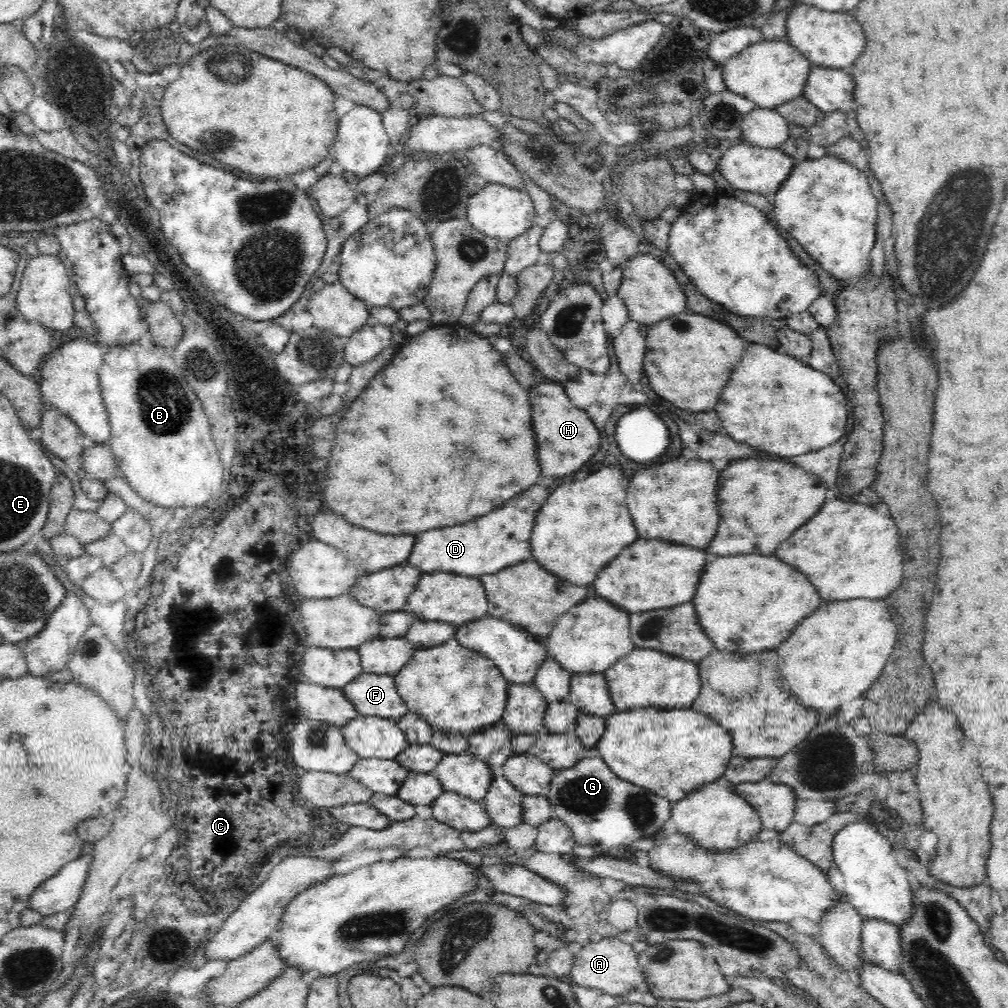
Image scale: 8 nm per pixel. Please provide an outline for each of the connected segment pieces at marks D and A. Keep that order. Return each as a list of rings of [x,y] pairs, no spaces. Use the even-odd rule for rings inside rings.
[[[532,486],[524,492],[524,500],[510,500],[504,508],[498,508],[486,516],[480,516],[472,522],[452,526],[452,528],[438,528],[424,534],[418,534],[416,546],[408,558],[412,566],[418,566],[424,572],[444,570],[454,574],[466,574],[466,576],[482,576],[482,574],[494,574],[506,566],[518,564],[532,558],[530,538],[535,523],[534,512],[536,508],[532,502],[542,504],[548,496],[546,486]],[[484,552],[484,554],[476,554]],[[502,552],[502,554],[492,554]]]
[[[616,937],[590,941],[575,954],[569,980],[589,989],[599,989],[610,996],[626,996],[640,982],[645,982],[644,968],[638,963],[638,953],[631,944]]]

